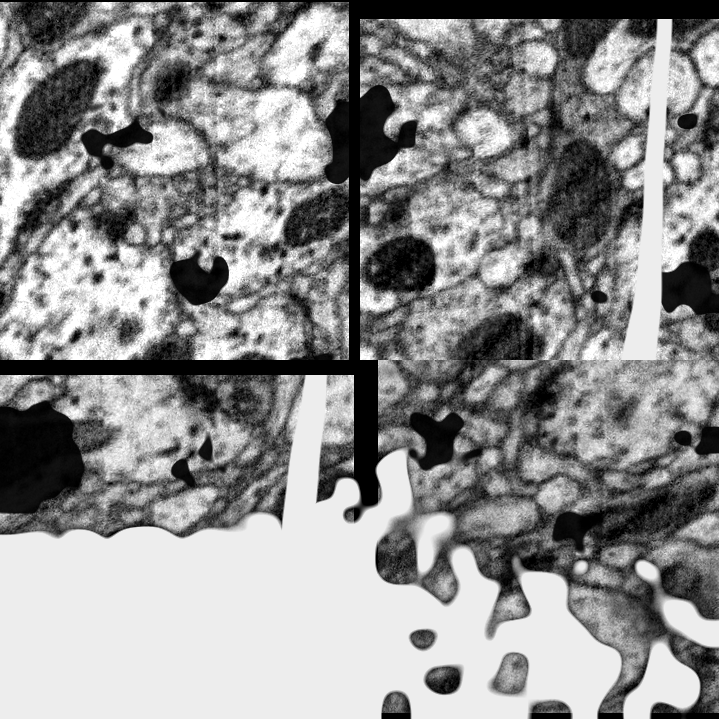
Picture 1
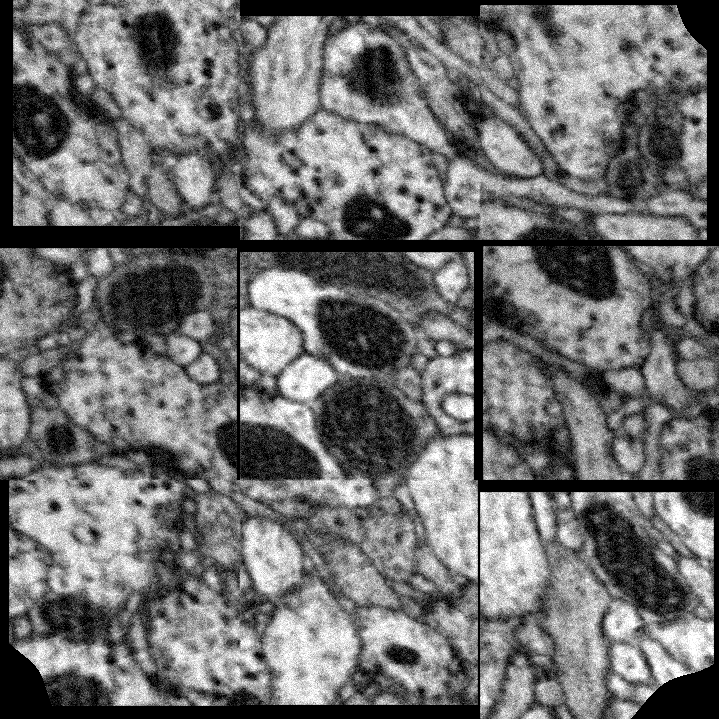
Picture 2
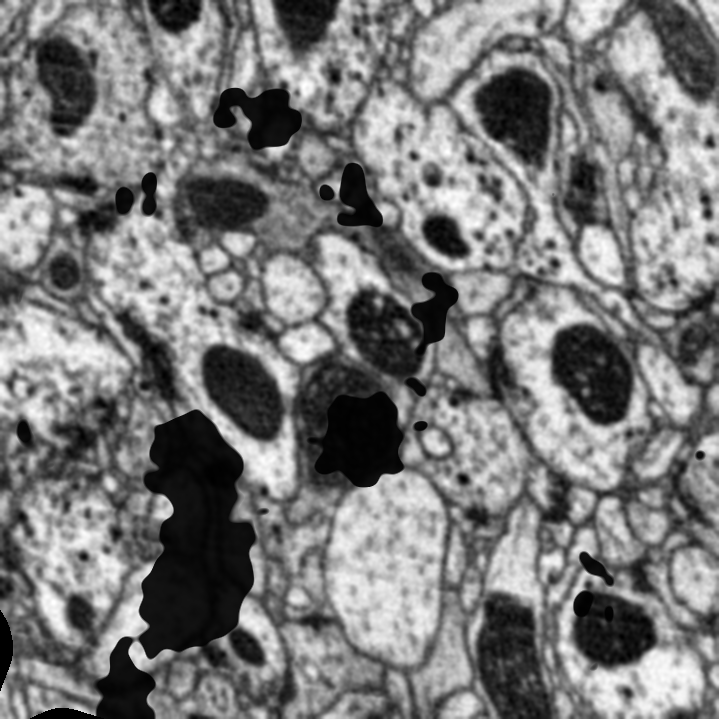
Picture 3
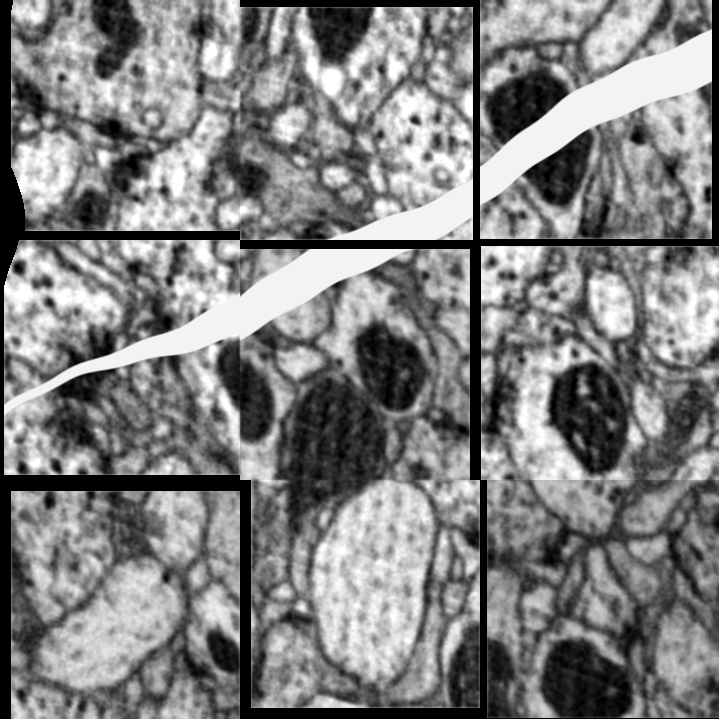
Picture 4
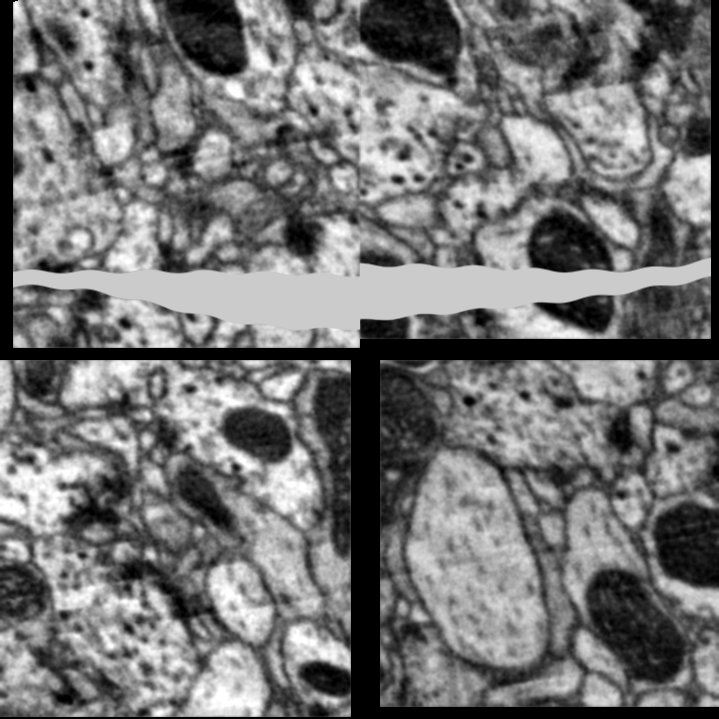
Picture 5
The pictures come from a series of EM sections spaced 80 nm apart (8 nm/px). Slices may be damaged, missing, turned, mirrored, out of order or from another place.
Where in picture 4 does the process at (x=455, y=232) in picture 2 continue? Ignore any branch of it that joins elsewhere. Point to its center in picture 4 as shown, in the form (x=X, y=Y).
(x=485, y=328)

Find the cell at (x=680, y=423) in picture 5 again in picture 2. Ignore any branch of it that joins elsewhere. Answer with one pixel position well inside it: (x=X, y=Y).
(x=700, y=375)

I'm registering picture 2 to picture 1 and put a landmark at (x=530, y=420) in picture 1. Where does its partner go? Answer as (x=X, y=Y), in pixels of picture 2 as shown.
(x=685, y=406)

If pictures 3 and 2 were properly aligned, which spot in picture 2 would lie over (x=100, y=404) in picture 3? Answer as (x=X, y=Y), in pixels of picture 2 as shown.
(x=163, y=510)

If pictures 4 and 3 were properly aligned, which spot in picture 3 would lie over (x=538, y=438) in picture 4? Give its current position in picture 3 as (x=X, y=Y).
(x=540, y=398)

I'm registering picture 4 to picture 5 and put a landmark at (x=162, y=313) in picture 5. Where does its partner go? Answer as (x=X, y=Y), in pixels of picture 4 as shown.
(x=201, y=195)

